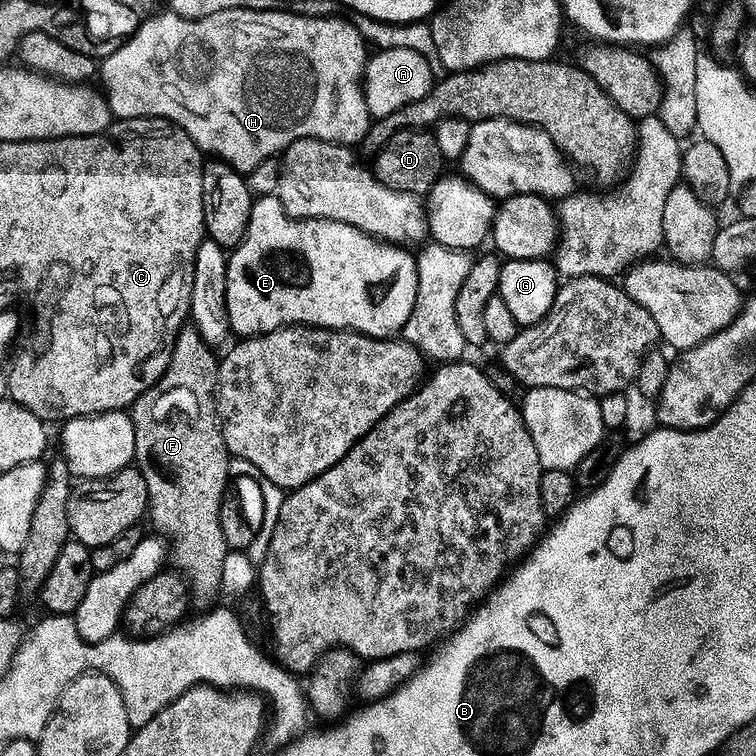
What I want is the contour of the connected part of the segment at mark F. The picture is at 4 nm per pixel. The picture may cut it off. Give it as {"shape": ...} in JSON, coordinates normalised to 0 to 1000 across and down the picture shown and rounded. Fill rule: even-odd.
{"shape":[[[249,426],[239,434],[235,447],[230,452],[230,463],[225,468],[225,479],[220,484],[220,489],[214,495],[214,500],[209,500],[209,505],[204,505],[204,511],[194,513],[190,520],[175,533],[172,549],[175,552],[175,562],[177,563],[177,585],[180,586],[180,607],[179,618],[184,619],[188,632],[193,632],[193,648],[196,649],[196,671],[198,673],[198,688],[201,683],[201,693],[208,698],[210,708],[218,716],[225,717],[225,746],[231,755],[237,757],[245,767],[249,769],[251,788],[255,795],[259,794],[265,799],[279,800],[286,787],[292,787],[294,779],[294,743],[299,743],[299,733],[304,726],[299,722],[299,712],[294,712],[294,694],[288,692],[288,675],[294,669],[294,659],[298,651],[304,646],[303,610],[304,599],[302,591],[296,587],[296,581],[291,573],[291,558],[286,548],[286,488],[288,485],[288,471],[282,456],[275,455],[267,442],[262,442],[259,430]]]}

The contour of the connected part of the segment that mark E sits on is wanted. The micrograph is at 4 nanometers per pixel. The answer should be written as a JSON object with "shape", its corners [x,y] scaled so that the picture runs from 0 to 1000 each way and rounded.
{"shape":[[[345,258],[335,269],[320,320],[300,335],[299,410],[303,435],[313,446],[327,447],[378,434],[382,429],[411,429],[419,434],[458,434],[485,444],[522,446],[542,421],[542,410],[548,410],[553,389],[550,339],[537,329],[500,317],[458,294],[388,291],[376,282],[365,258]]]}

